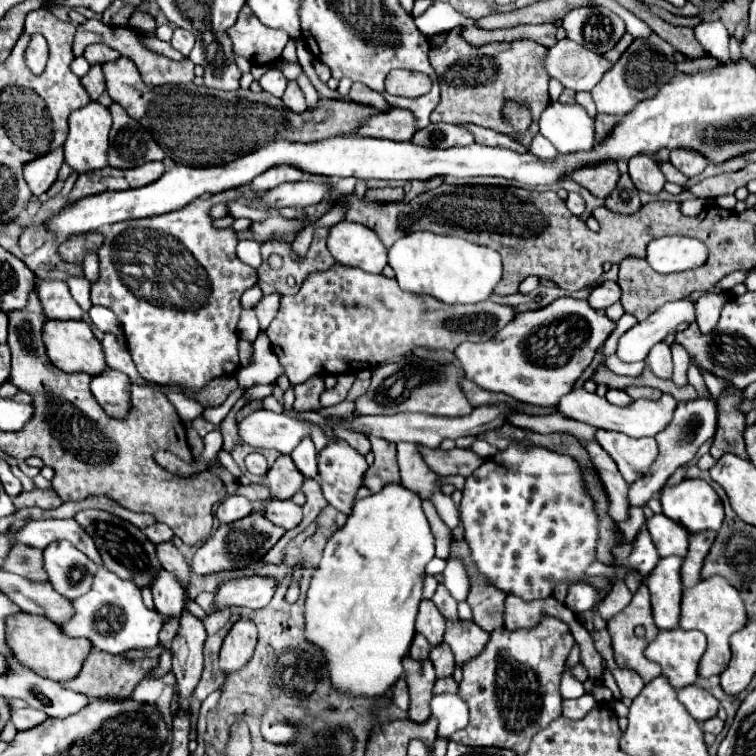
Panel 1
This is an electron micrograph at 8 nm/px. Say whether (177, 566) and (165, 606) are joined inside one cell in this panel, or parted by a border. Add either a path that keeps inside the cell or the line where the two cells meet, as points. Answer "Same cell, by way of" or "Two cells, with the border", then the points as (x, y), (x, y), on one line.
Two cells, with the border (161, 569), (166, 570), (166, 572), (171, 572), (174, 576), (176, 576), (177, 579), (179, 579), (180, 584), (183, 584), (185, 601)

